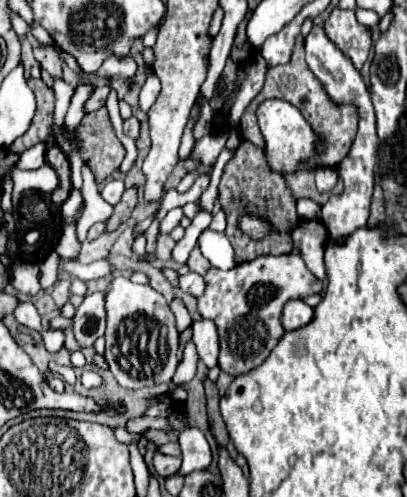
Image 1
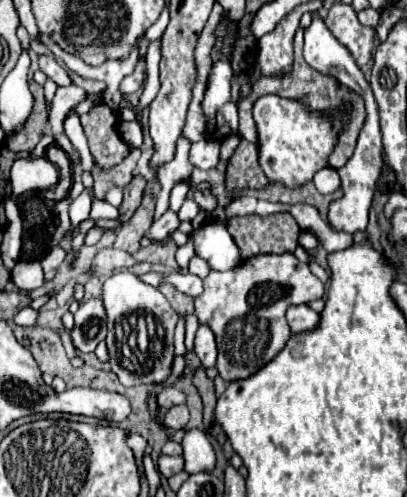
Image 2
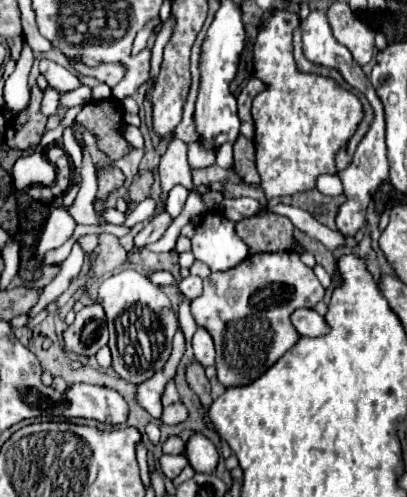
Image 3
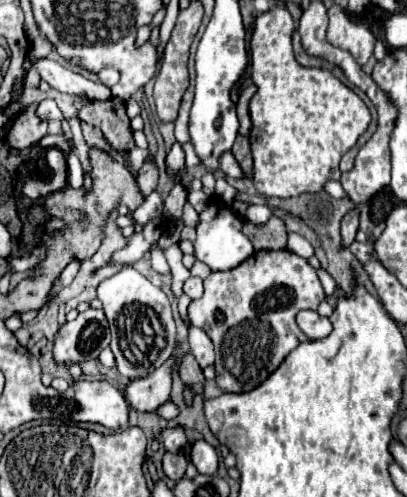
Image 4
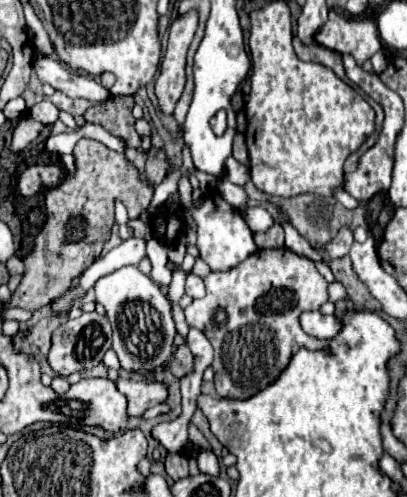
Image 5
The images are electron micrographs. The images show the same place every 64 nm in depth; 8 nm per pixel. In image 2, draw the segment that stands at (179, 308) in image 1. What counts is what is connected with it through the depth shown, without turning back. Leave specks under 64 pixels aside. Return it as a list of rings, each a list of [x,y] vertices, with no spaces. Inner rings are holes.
[[[180,318],[178,326],[176,326],[176,334],[174,334],[174,356],[184,356],[186,354],[186,346],[184,346],[184,320]]]

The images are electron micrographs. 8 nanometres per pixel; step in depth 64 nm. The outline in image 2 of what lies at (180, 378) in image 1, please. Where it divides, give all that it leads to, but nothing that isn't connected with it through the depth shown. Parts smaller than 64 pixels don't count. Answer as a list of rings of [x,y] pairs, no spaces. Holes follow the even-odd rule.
[[[184,314],[184,324],[186,324],[186,346],[188,346],[188,350],[192,350],[194,334],[198,330],[200,322],[198,322],[198,318],[194,314]]]

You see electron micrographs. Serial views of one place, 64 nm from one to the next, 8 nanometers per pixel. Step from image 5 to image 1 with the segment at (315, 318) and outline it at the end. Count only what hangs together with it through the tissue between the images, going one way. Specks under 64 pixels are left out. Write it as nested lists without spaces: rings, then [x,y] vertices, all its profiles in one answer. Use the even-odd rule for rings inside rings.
[[[290,300],[282,312],[282,324],[286,330],[298,330],[310,324],[314,318],[314,310],[302,300]]]

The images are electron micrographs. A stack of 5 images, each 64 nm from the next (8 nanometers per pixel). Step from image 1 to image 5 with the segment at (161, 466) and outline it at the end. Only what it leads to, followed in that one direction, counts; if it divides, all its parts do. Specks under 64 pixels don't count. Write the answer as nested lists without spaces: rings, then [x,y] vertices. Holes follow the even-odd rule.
[[[168,454],[164,466],[166,466],[166,474],[172,480],[180,480],[188,476],[188,460],[182,454]]]

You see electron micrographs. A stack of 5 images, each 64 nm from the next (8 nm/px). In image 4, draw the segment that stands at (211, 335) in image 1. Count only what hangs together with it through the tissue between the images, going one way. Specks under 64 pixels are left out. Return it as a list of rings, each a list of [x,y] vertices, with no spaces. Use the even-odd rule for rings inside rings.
[[[190,326],[188,328],[188,342],[190,342],[190,352],[194,354],[200,368],[214,364],[214,346],[212,346],[212,340],[206,336],[204,330]]]

